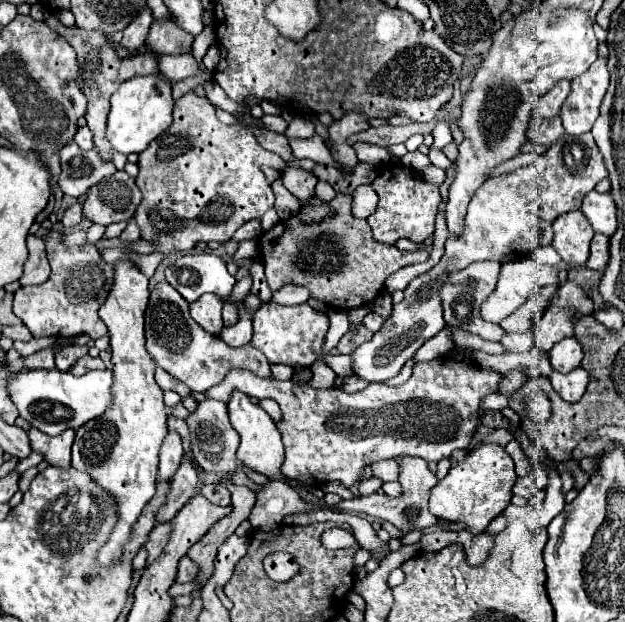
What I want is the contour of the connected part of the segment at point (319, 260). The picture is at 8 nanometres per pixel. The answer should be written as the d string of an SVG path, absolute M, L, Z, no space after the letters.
M336 194L330 202L322 202L314 196L306 206L330 206L334 214L318 222L302 222L300 214L296 214L284 222L278 222L260 236L262 264L266 268L266 280L272 292L286 284L304 286L310 290L312 298L338 310L352 310L370 304L382 292L384 280L390 274L428 258L424 248L422 252L404 252L396 246L374 242L368 222L352 214L350 194Z

